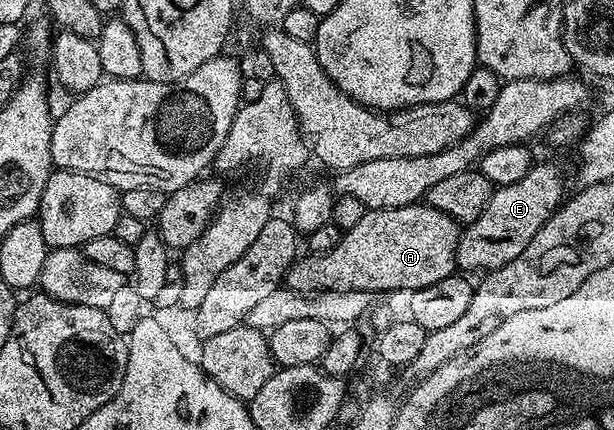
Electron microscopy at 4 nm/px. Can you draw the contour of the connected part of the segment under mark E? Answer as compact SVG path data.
M534 163L532 168L519 178L519 182L511 182L511 186L503 186L494 191L487 202L483 214L470 224L464 225L457 243L457 266L462 273L477 272L484 274L499 266L507 266L511 258L519 258L523 250L527 250L527 242L531 242L538 230L561 207L566 197L565 180L561 172L553 164Z

